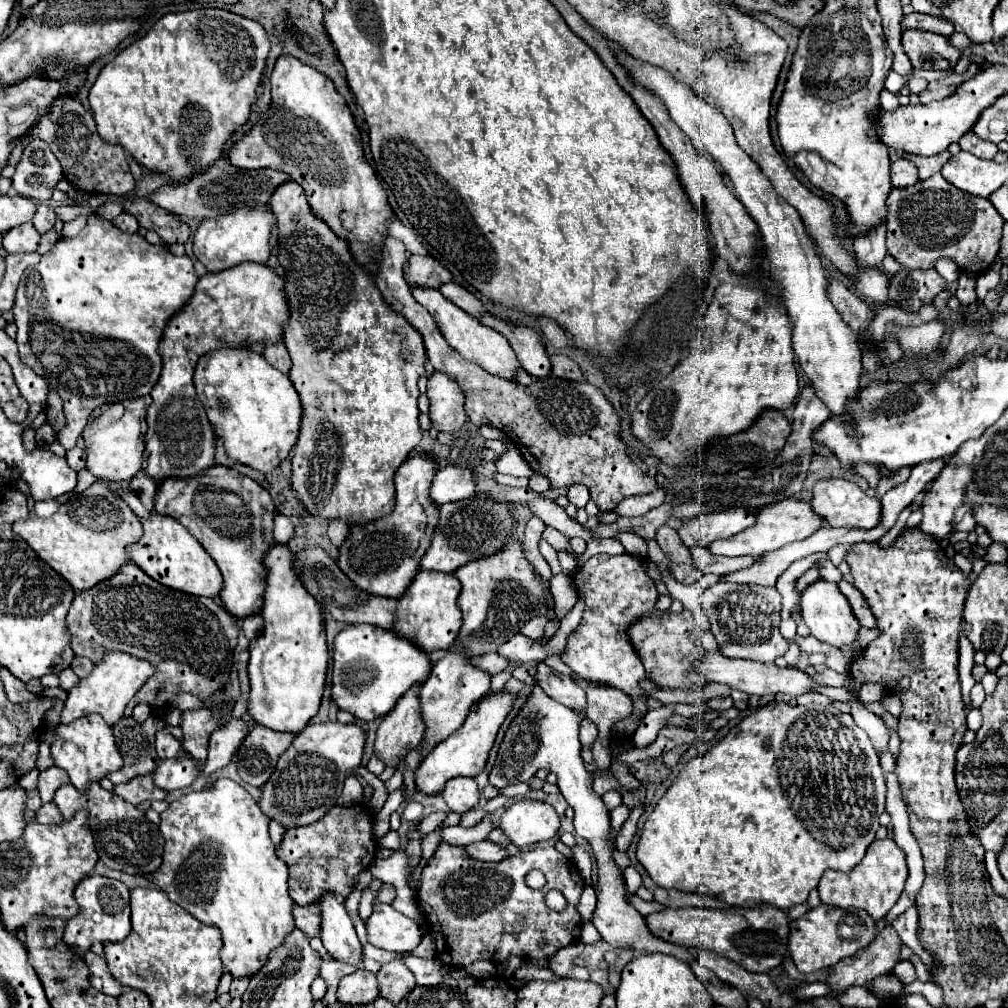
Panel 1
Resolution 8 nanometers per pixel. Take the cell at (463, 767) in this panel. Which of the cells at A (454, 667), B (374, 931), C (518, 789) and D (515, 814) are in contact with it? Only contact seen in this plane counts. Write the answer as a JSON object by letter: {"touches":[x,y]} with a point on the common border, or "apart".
{"A":{"touches":[458,728]},"B":"apart","C":"apart","D":"apart"}

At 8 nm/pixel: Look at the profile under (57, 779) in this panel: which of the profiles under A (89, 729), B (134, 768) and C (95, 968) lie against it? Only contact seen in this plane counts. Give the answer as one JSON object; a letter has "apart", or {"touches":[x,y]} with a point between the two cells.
{"A":{"touches":[64,771]},"B":"apart","C":"apart"}

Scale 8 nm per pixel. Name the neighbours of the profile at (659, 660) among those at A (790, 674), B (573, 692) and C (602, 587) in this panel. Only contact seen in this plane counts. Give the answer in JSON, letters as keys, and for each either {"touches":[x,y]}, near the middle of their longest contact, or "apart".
{"A":{"touches":[700,673]},"B":"apart","C":{"touches":[634,646]}}

